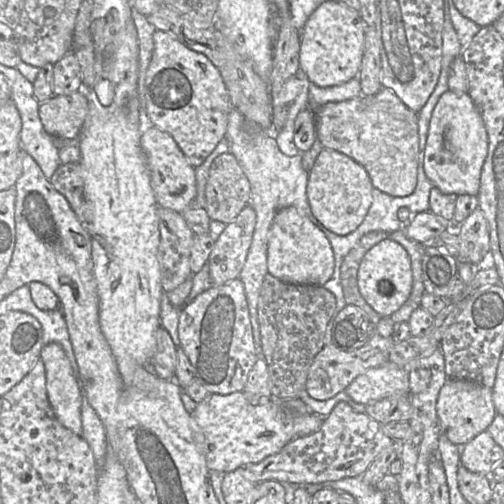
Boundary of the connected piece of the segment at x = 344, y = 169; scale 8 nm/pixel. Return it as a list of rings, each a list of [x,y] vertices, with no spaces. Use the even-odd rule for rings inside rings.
[[[323,149],[308,172],[307,199],[315,218],[329,231],[345,236],[363,222],[372,204],[374,187],[363,166],[333,149]]]

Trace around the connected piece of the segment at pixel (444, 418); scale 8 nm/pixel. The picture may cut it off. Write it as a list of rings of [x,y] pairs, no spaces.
[[[448,379],[439,392],[436,404],[441,433],[453,444],[463,446],[487,431],[497,415],[492,394],[492,388],[472,380]]]

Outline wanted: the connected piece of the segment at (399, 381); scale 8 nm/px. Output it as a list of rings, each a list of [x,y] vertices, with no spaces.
[[[384,363],[368,369],[353,380],[345,392],[356,403],[363,405],[386,398],[408,396],[408,366],[404,368]]]

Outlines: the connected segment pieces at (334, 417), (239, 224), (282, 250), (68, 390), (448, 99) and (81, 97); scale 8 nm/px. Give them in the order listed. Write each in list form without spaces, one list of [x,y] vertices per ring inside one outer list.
[[[339,402],[328,416],[322,419],[321,427],[311,435],[290,441],[280,452],[264,460],[245,466],[245,476],[255,484],[277,481],[287,486],[300,486],[335,481],[361,476],[372,461],[386,448],[396,442],[388,436],[383,425],[365,413],[357,413],[346,402]]]
[[[247,205],[239,215],[226,225],[215,240],[208,259],[209,279],[201,282],[201,287],[192,286],[189,301],[209,288],[224,285],[239,279],[245,264],[256,225],[256,213]]]
[[[293,206],[279,210],[268,236],[268,274],[286,283],[323,286],[332,277],[334,269],[333,249],[319,227]]]
[[[46,343],[40,353],[46,372],[49,403],[59,423],[81,435],[81,393],[70,362],[57,343]]]
[[[449,89],[440,96],[430,117],[423,150],[424,172],[444,194],[477,197],[488,145],[484,122],[471,97],[467,93]]]
[[[83,89],[54,96],[39,105],[39,117],[52,137],[78,138],[89,113],[89,100]]]

